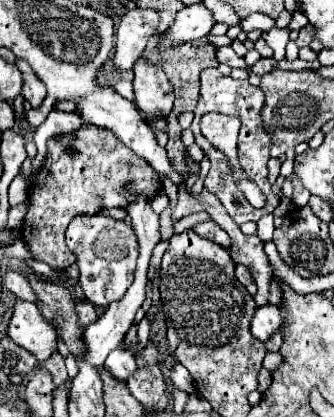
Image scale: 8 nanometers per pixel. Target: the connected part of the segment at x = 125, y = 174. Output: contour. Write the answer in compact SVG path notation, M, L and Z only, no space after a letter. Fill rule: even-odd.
M83 124L75 134L77 140L73 144L63 146L55 138L47 142L49 152L43 168L29 188L31 206L21 228L23 240L27 242L33 258L47 262L55 270L63 270L75 262L65 244L65 228L77 212L93 214L101 208L123 208L133 194L141 194L145 198L155 196L155 190L161 184L159 176L149 168L149 164L125 148L115 136L109 136L109 132ZM65 148L73 148L75 156L67 154ZM125 184L133 184L131 194L123 192Z

